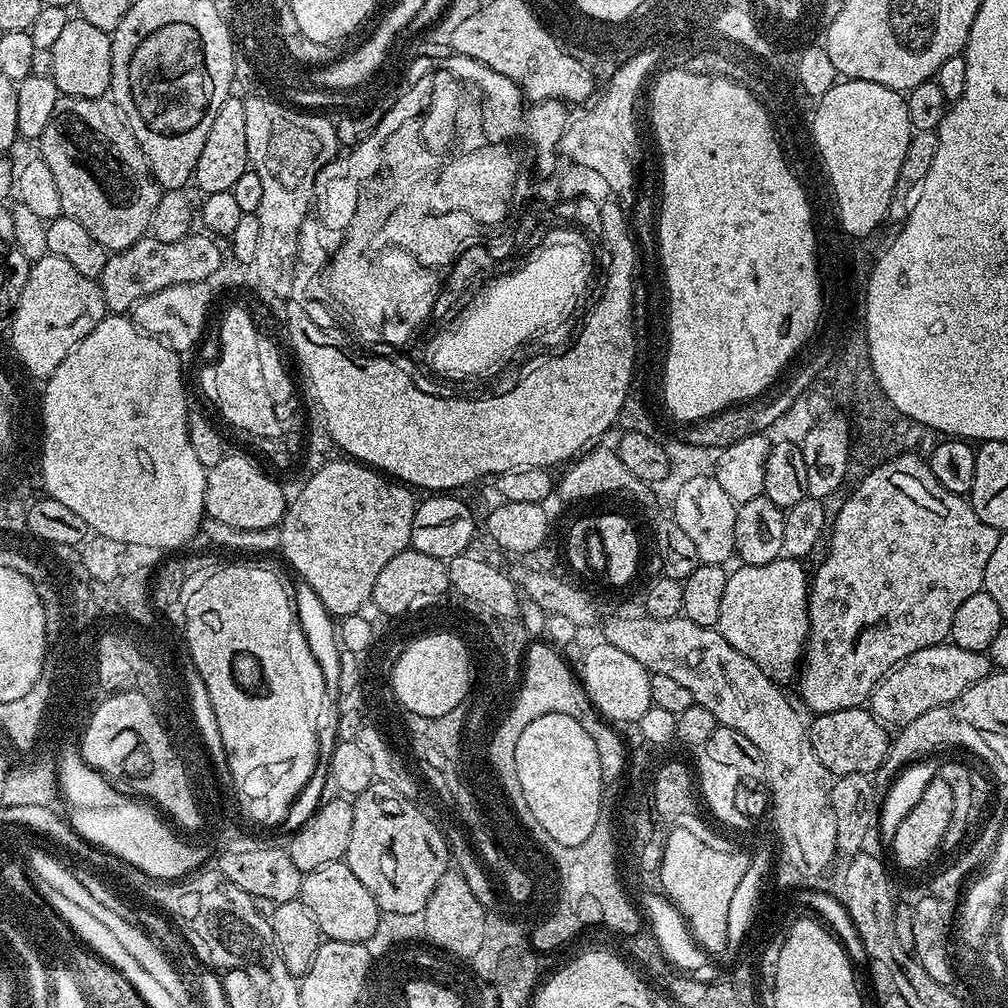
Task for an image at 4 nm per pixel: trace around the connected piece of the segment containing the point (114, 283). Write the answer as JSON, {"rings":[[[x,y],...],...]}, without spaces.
{"rings":[[[193,231],[186,238],[178,238],[178,242],[158,242],[149,234],[138,242],[134,242],[134,246],[130,246],[126,250],[111,253],[106,262],[106,270],[102,270],[102,274],[98,278],[105,309],[112,314],[124,314],[135,308],[142,298],[146,298],[150,294],[158,294],[158,290],[166,290],[166,286],[178,286],[199,280],[211,281],[212,275],[219,268],[222,248],[216,245],[219,243],[211,235],[199,231]]]}

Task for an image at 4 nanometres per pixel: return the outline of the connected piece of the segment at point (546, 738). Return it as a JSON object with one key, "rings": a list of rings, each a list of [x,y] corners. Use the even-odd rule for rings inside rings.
{"rings":[[[542,714],[542,718],[534,718],[534,722],[522,730],[522,738],[518,738],[518,746],[514,750],[514,762],[522,794],[526,794],[526,806],[530,806],[534,818],[538,818],[539,825],[550,834],[550,838],[554,838],[554,842],[562,842],[562,846],[572,846],[576,841],[589,837],[590,830],[594,830],[598,822],[606,789],[598,751],[590,734],[586,734],[582,726],[566,714]]]}

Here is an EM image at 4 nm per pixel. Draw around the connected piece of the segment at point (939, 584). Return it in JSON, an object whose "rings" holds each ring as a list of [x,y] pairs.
{"rings":[[[903,454],[877,463],[860,480],[860,485],[848,496],[848,501],[837,510],[830,524],[830,539],[827,541],[828,553],[824,561],[816,568],[816,576],[811,577],[808,594],[808,643],[802,657],[803,663],[798,668],[800,680],[800,696],[804,699],[803,707],[809,708],[812,714],[830,714],[843,708],[859,708],[867,705],[872,699],[872,692],[889,676],[897,664],[901,664],[910,654],[918,650],[926,650],[926,646],[945,643],[952,635],[952,619],[958,606],[970,598],[970,594],[981,591],[984,587],[986,562],[990,562],[990,554],[994,554],[994,546],[998,546],[1000,532],[986,526],[978,514],[974,514],[971,503],[965,497],[954,494],[934,478],[928,469],[927,459],[920,460],[916,454]]]}

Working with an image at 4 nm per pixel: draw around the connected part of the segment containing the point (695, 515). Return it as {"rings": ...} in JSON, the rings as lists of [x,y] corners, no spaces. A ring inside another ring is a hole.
{"rings":[[[716,477],[691,478],[685,484],[675,489],[676,501],[672,504],[671,519],[682,526],[682,531],[694,542],[698,550],[701,564],[729,563],[728,559],[736,556],[734,546],[734,518],[736,517],[736,503],[718,486]]]}

